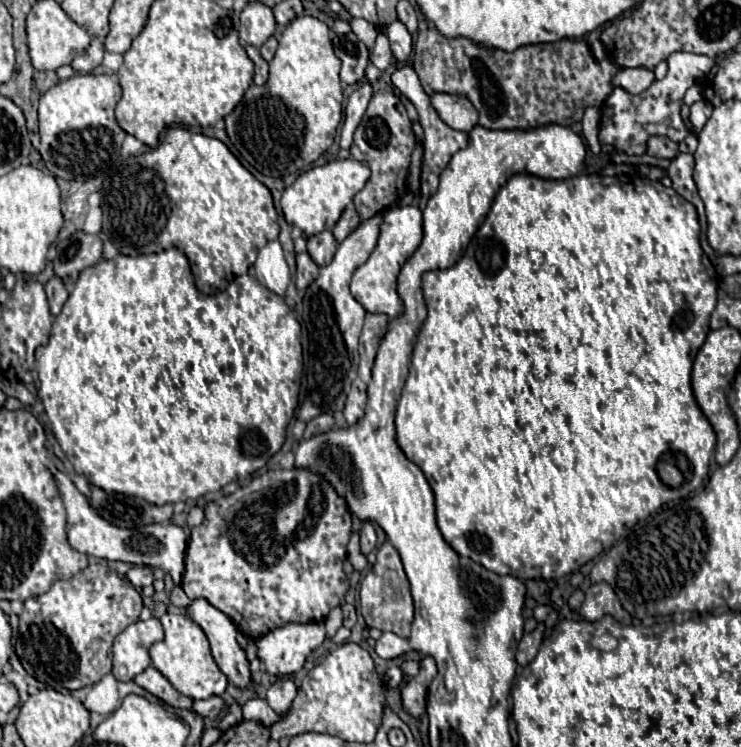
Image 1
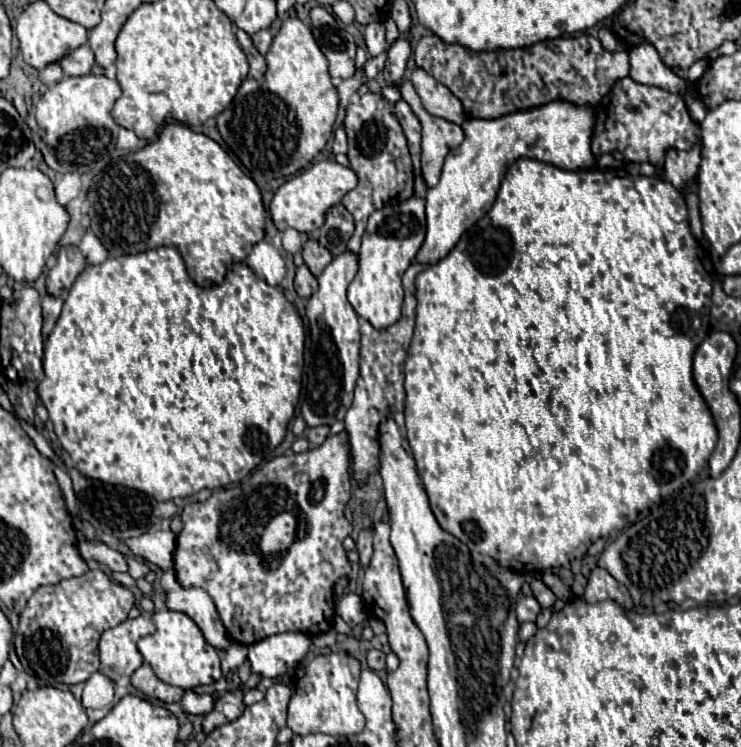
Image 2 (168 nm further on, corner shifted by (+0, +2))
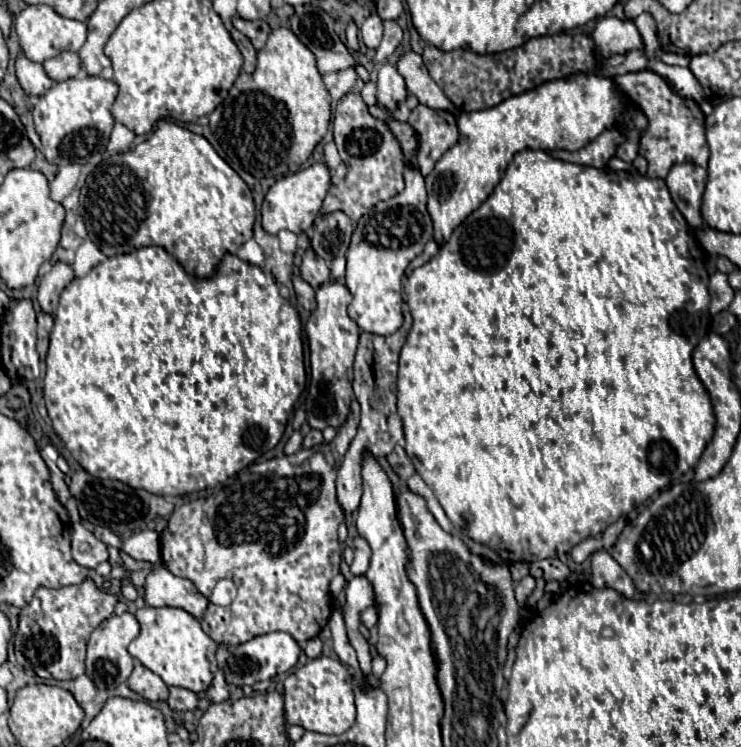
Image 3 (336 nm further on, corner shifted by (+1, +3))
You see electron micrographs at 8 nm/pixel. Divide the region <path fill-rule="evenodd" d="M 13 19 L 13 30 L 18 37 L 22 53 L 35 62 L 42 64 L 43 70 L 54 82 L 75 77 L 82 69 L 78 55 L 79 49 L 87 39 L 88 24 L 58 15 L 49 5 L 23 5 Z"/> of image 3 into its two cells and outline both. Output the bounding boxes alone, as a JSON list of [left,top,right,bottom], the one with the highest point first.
[[13,5,88,64],[43,51,82,82]]

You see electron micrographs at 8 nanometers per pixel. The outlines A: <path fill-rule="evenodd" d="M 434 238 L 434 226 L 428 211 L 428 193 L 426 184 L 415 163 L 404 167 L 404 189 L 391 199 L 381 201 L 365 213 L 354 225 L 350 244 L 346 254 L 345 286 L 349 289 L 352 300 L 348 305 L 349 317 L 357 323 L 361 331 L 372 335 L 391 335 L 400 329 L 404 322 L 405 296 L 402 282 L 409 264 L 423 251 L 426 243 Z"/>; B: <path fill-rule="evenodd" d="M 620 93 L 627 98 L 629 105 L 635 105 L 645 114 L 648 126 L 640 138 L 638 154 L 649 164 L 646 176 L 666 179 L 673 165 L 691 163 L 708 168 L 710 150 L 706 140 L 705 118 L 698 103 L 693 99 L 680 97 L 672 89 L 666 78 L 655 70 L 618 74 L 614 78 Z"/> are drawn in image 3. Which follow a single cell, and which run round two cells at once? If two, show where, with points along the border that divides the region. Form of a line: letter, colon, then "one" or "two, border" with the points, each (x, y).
A: one
B: one

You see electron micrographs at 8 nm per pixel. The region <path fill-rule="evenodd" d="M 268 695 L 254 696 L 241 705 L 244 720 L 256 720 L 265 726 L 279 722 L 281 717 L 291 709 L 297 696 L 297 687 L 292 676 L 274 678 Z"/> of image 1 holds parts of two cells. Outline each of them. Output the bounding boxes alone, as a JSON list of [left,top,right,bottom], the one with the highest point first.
[[264,676,297,717],[241,695,281,727]]

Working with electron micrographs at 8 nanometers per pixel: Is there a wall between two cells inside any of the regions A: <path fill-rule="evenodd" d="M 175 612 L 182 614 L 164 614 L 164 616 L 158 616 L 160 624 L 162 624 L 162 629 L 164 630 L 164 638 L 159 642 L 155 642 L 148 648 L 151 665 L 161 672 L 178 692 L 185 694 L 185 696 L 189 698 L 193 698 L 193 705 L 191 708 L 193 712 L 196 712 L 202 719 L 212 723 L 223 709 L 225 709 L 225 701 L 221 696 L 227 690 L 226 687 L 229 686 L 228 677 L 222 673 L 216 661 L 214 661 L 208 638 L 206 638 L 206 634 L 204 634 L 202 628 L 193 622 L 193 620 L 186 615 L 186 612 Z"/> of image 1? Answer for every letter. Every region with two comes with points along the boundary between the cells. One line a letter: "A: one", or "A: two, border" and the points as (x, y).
A: two, border (220, 696), (215, 694), (204, 698), (196, 698), (193, 701)

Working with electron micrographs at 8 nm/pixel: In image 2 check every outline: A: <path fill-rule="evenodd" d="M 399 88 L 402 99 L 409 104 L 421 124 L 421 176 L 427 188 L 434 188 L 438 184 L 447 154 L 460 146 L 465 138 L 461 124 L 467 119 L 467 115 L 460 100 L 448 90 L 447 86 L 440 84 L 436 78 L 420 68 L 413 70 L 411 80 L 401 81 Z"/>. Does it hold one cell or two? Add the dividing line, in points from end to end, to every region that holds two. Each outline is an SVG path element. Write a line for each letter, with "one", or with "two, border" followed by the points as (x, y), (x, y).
A: two, border (411, 80), (421, 103), (432, 114), (460, 125)

